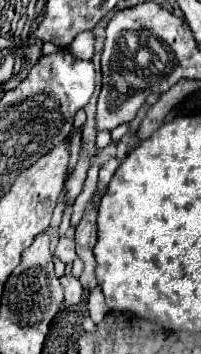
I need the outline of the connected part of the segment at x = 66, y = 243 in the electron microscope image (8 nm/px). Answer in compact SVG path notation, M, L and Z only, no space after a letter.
M66 237L66 240L60 240L56 246L56 256L68 266L74 262L76 252L74 252L74 240Z

